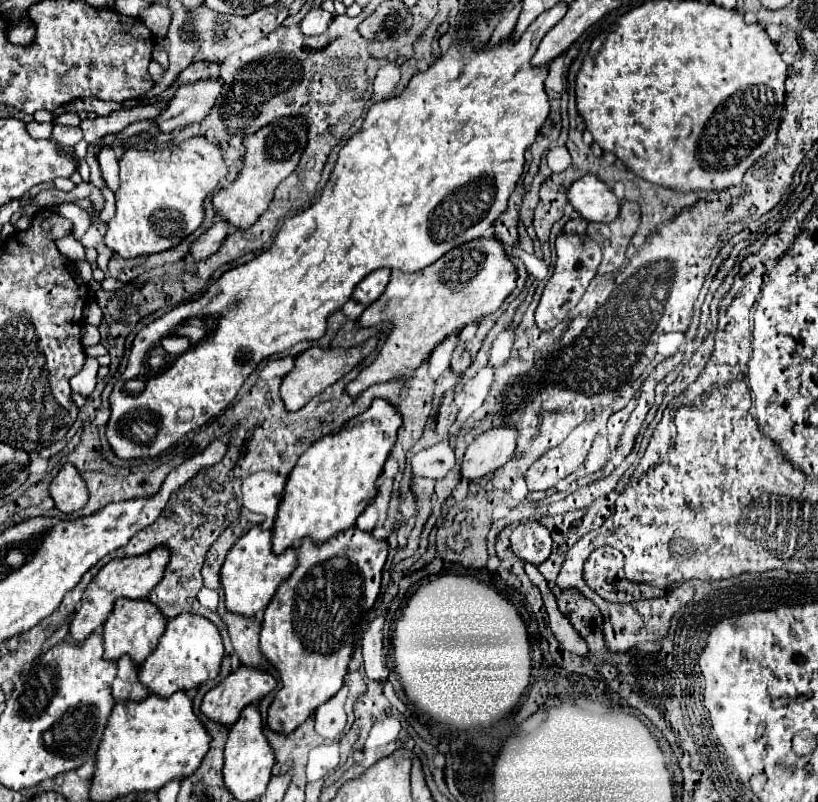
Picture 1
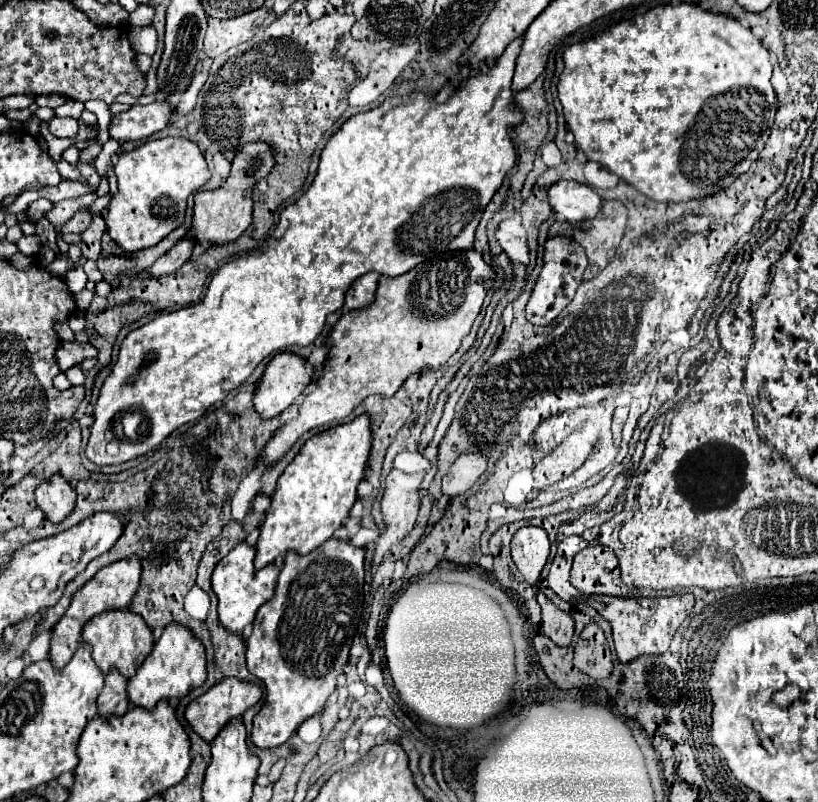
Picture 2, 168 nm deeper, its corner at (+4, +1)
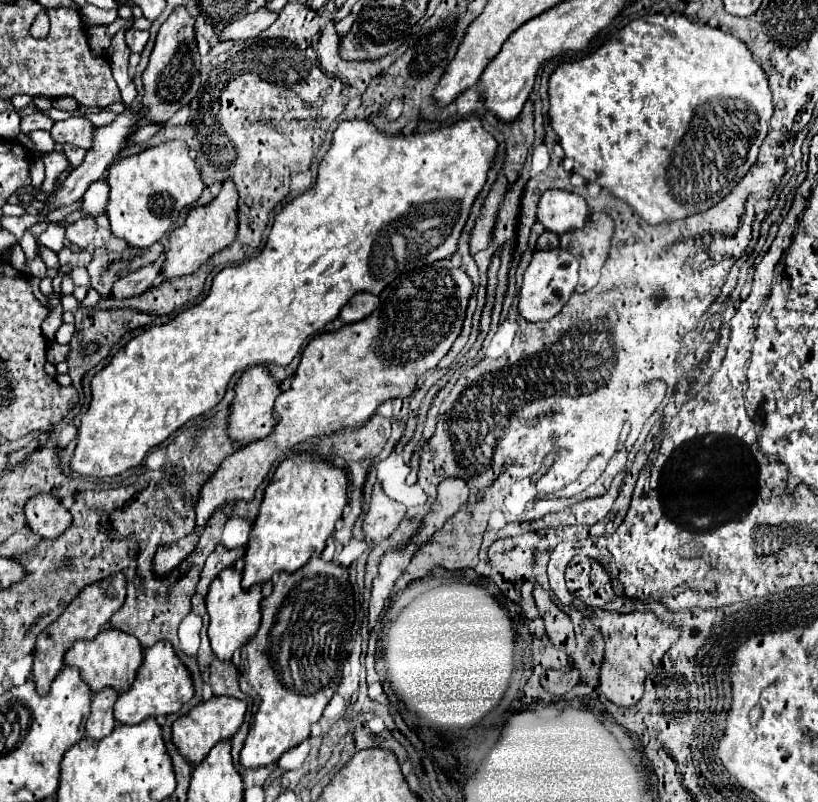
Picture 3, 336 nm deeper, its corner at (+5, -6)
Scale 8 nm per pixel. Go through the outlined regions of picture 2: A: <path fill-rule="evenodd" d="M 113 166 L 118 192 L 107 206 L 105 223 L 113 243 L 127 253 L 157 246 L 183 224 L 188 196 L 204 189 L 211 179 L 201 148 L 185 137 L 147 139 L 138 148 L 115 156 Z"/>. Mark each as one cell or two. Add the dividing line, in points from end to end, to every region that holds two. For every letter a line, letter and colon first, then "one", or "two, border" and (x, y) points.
A: one

